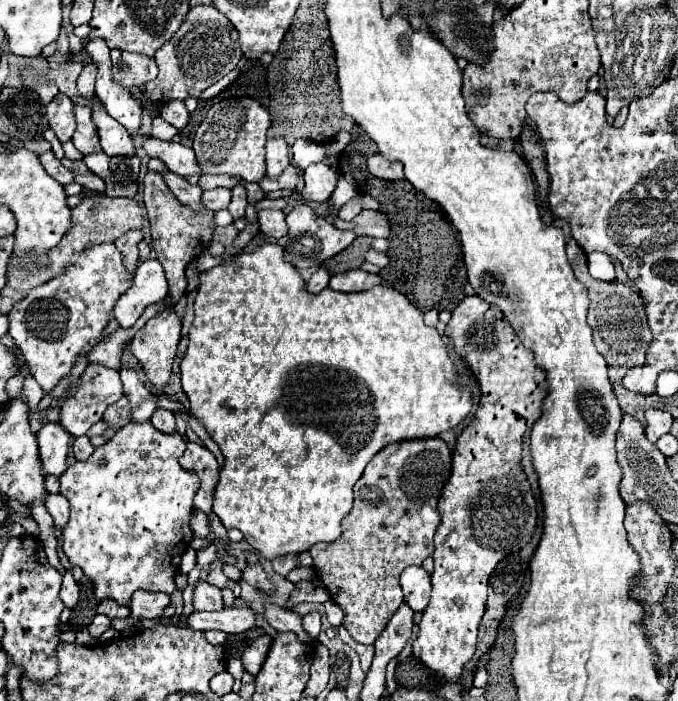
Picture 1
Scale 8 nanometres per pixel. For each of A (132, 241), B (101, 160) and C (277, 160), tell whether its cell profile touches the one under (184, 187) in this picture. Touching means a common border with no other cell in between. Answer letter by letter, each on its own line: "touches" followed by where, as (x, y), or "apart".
A: apart
B: apart
C: apart

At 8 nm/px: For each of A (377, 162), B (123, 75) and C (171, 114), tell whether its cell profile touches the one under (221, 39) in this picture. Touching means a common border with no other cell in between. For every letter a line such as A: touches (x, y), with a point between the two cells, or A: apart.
A: apart
B: touches (155, 76)
C: touches (169, 101)

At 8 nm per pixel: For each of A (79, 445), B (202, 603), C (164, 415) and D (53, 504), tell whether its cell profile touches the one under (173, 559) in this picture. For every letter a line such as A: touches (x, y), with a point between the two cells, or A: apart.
A: touches (87, 458)
B: apart
C: touches (161, 430)
D: touches (69, 508)

